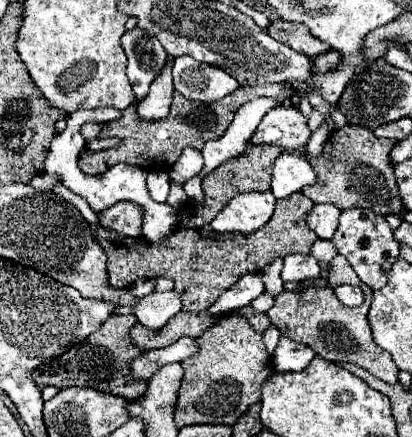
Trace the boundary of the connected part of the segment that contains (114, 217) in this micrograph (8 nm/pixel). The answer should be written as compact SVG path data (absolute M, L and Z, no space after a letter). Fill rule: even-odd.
M119 201L99 215L99 223L107 231L123 233L127 237L141 237L143 209L131 201Z

